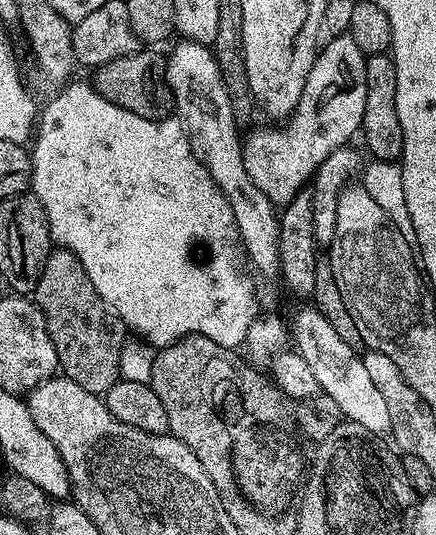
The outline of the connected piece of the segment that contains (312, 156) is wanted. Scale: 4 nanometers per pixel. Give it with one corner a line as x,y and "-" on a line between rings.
350,36
333,37
316,54
314,67
310,67
306,87
302,91
302,99
298,103
296,112
291,118
292,134
288,137
288,153
280,153
271,157
268,149
260,145
256,153
260,158
251,162
250,172
255,185
270,198
276,207
288,205
300,189
305,188
313,180
316,170
335,149
349,144
352,136
361,132
366,111
366,55
358,51
358,43

